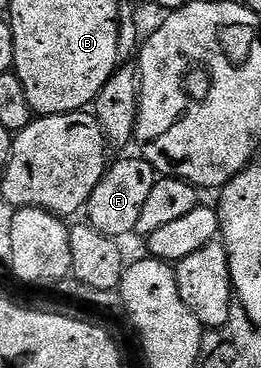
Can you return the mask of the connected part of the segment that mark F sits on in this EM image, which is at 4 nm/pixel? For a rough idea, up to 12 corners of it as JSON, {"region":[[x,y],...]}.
{"region":[[142,155],[106,166],[85,206],[99,232],[134,234],[157,180]]}

